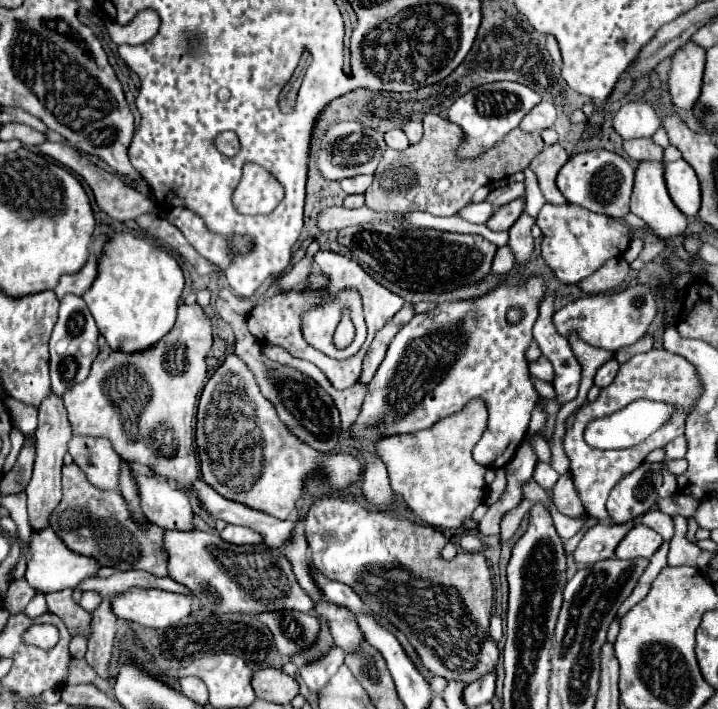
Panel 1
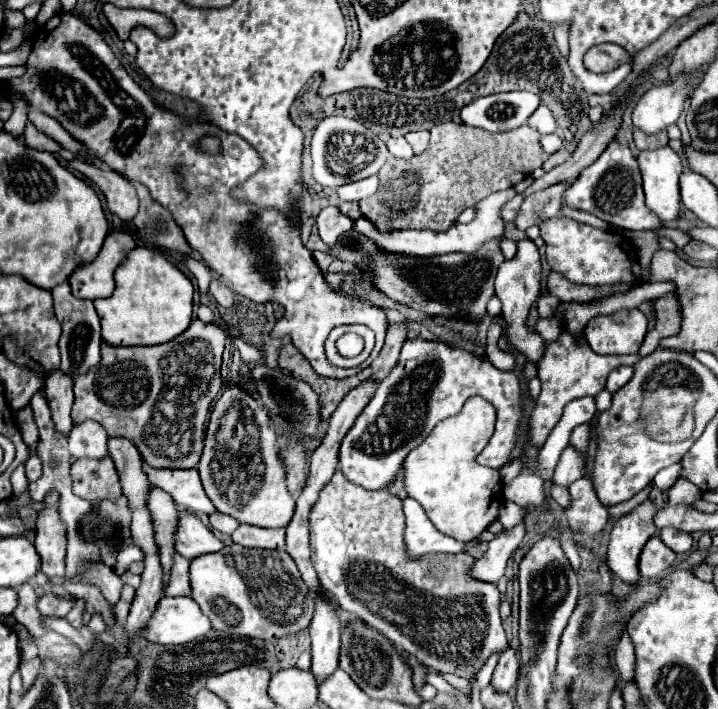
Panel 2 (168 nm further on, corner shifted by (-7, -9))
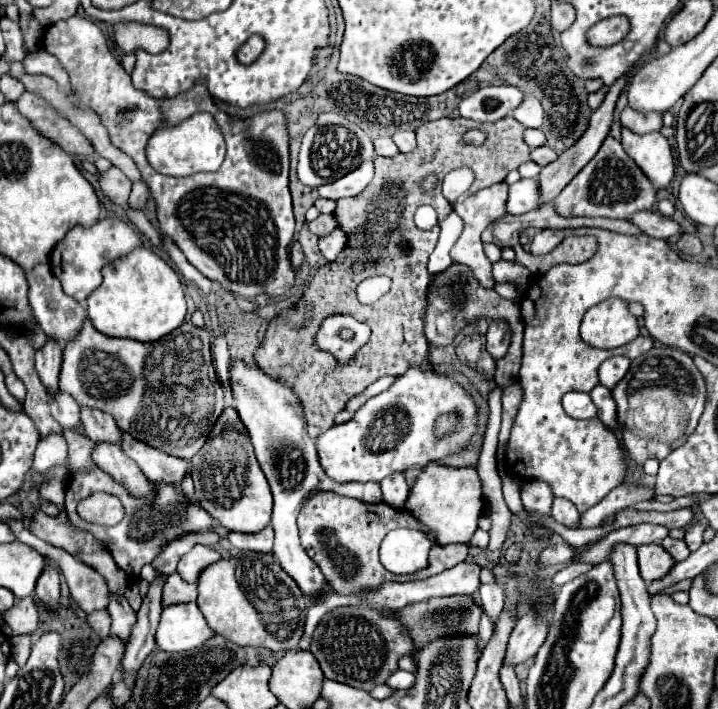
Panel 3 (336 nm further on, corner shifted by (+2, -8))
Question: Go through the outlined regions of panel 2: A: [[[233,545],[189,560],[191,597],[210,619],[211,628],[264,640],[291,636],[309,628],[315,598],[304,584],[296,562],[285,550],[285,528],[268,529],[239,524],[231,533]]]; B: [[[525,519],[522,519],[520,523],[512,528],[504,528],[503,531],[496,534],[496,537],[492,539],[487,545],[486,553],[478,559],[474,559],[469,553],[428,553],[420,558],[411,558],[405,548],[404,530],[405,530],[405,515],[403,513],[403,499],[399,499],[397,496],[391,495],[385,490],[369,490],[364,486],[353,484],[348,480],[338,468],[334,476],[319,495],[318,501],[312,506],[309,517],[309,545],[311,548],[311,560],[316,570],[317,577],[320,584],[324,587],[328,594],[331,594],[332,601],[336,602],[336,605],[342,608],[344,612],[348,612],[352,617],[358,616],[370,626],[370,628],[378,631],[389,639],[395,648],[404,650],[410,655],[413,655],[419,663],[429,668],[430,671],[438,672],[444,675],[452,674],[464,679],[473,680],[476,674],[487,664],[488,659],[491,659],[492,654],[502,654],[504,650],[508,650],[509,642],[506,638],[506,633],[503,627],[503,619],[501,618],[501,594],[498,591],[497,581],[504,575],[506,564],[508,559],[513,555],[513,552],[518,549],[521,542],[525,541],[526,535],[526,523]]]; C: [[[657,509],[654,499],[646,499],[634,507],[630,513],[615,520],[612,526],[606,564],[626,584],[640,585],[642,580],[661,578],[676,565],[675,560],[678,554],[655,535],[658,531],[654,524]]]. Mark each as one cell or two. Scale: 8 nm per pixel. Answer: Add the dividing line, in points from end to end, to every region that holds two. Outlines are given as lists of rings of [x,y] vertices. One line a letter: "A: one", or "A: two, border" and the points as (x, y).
A: two, border (234, 544), (260, 549), (284, 550)
B: two, border (475, 560), (471, 566), (470, 573), (476, 579), (495, 583)
C: two, border (654, 533), (643, 544), (638, 556), (637, 568), (642, 579)

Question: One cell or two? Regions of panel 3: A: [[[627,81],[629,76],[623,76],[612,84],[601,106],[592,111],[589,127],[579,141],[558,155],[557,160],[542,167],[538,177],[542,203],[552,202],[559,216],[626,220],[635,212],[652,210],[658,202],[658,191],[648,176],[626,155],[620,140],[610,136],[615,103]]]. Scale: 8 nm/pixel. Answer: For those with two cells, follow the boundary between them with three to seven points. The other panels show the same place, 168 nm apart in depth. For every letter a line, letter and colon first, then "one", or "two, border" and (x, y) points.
A: two, border (609, 135), (604, 139), (592, 158), (558, 192), (552, 201)

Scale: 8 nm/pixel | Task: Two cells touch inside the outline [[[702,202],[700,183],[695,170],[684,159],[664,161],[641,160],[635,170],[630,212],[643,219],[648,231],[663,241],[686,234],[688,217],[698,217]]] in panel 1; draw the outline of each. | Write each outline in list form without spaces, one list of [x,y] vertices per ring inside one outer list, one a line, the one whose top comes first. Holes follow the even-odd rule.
[[[684,159],[664,163],[664,177],[667,191],[675,206],[685,217],[698,217],[702,194],[692,166]]]
[[[641,160],[638,163],[630,199],[630,212],[643,219],[648,225],[648,231],[663,241],[668,241],[673,237],[684,237],[688,217],[684,216],[669,196],[664,177],[664,161]]]

